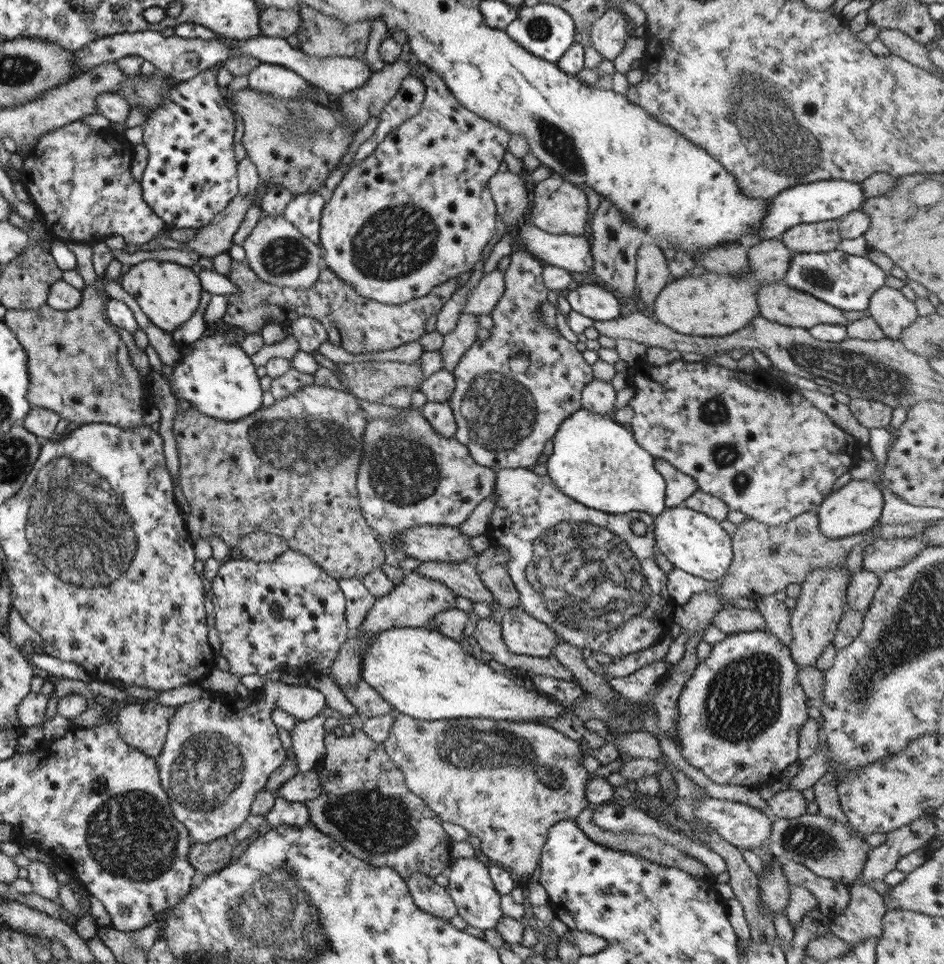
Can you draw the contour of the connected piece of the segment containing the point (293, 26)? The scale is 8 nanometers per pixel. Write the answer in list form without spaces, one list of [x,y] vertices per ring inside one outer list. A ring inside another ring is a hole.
[[[270,7],[259,14],[259,25],[262,35],[276,39],[286,39],[296,34],[301,27],[301,18],[294,9]]]

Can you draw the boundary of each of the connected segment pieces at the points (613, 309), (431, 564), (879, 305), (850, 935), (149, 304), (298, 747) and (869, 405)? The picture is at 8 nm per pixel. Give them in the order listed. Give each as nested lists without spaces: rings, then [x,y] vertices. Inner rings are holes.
[[[595,284],[575,285],[565,292],[571,310],[593,321],[611,321],[619,317],[620,300],[611,291]]]
[[[424,560],[414,573],[422,573],[428,578],[448,585],[457,595],[473,602],[496,603],[491,590],[478,576],[476,567],[471,562],[442,562]]]
[[[884,285],[869,300],[867,308],[886,337],[900,338],[901,332],[918,317],[914,301],[910,301],[900,290]]]
[[[858,881],[850,888],[850,903],[842,914],[830,921],[829,933],[850,945],[862,944],[870,938],[877,940],[884,932],[881,923],[885,912],[882,896]]]
[[[144,260],[132,265],[124,274],[121,286],[134,296],[151,322],[171,334],[194,314],[203,291],[201,280],[191,267],[157,260]]]
[[[325,716],[300,719],[290,732],[297,762],[297,774],[318,768],[325,753]]]
[[[868,399],[850,400],[849,410],[854,418],[865,428],[886,428],[891,424],[893,407]]]

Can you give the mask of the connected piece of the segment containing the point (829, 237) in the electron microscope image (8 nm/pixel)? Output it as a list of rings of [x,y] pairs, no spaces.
[[[839,220],[798,224],[782,233],[782,242],[796,253],[828,252],[838,248],[842,240]]]

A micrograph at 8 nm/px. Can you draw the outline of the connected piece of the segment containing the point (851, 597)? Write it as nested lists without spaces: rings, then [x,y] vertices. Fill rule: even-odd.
[[[862,568],[849,580],[845,606],[865,613],[874,598],[875,590],[880,584],[880,578],[880,574]]]

